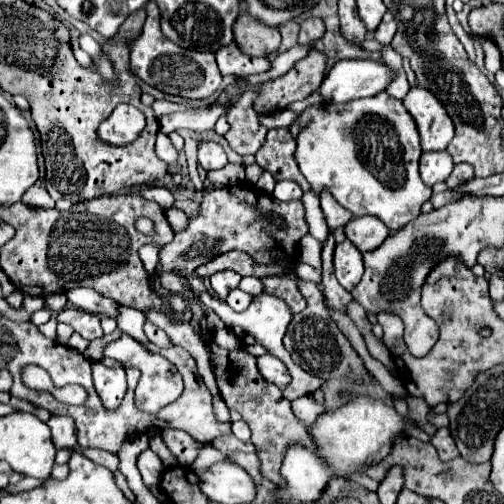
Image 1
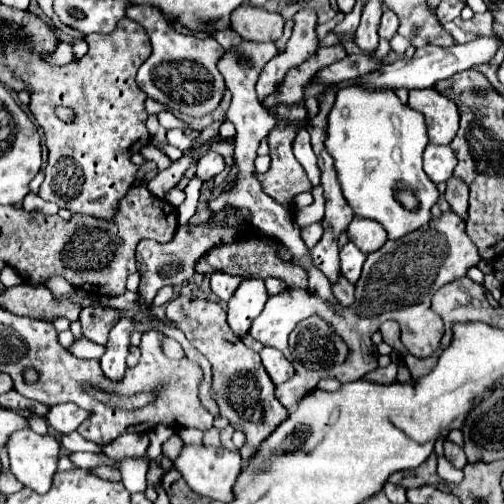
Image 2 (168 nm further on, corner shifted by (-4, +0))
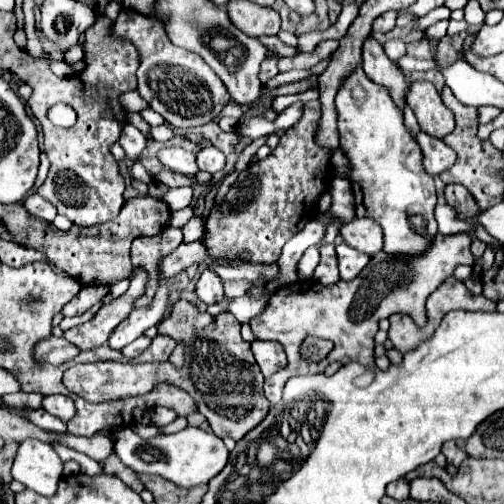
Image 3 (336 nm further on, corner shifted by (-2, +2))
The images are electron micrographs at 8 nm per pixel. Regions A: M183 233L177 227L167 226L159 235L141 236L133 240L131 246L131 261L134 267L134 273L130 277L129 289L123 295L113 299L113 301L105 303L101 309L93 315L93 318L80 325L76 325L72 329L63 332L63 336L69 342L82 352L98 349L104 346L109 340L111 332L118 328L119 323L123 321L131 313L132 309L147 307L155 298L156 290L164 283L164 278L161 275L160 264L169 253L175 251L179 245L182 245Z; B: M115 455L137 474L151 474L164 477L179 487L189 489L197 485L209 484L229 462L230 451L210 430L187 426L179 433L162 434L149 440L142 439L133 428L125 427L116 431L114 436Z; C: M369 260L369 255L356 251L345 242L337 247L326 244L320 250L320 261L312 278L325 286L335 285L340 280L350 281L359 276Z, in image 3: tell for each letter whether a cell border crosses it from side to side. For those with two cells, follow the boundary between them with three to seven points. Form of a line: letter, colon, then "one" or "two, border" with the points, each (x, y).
A: two, border (134, 268), (136, 266), (142, 267), (147, 273), (144, 293), (134, 303), (135, 308)
B: one
C: two, border (336, 247), (337, 267), (341, 279)

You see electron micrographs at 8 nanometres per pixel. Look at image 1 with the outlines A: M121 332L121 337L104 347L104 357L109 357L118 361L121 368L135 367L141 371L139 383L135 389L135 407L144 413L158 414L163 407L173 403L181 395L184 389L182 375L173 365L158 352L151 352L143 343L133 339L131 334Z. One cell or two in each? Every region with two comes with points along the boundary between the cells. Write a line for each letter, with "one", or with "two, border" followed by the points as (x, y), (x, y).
A: one

